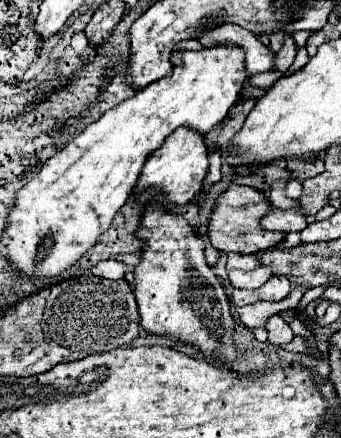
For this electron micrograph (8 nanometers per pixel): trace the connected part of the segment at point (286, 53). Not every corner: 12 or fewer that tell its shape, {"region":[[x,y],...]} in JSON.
{"region":[[290,32],[278,52],[276,70],[286,72],[296,58],[296,44]]}

